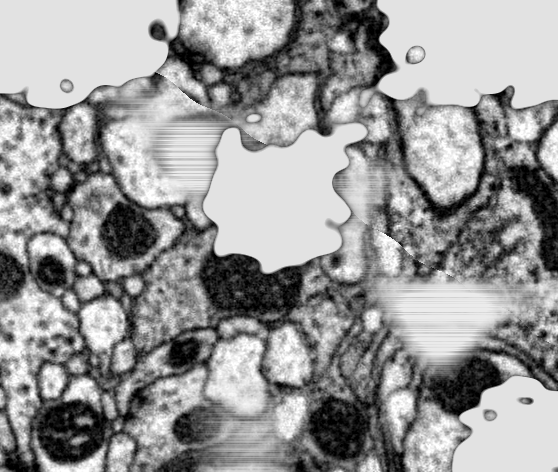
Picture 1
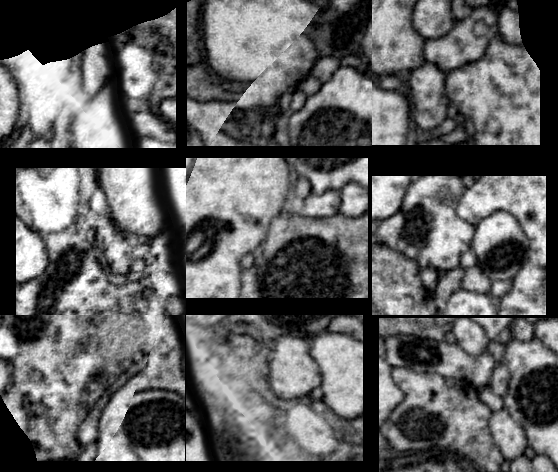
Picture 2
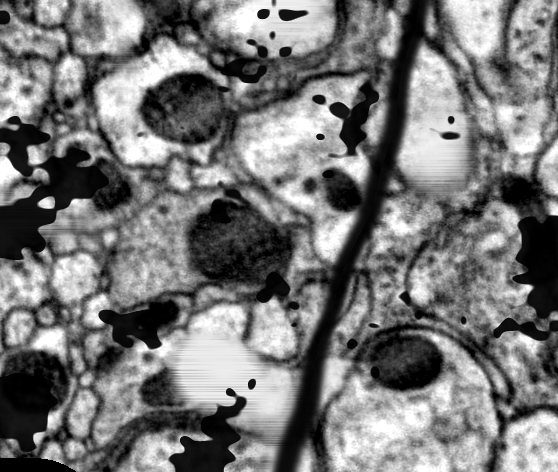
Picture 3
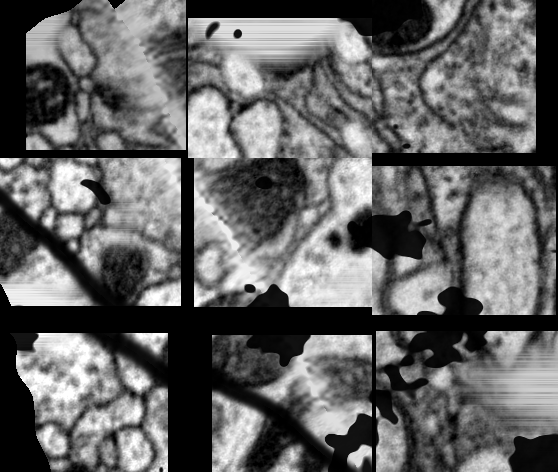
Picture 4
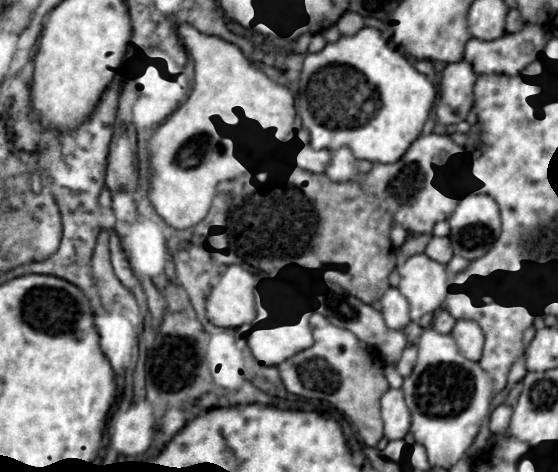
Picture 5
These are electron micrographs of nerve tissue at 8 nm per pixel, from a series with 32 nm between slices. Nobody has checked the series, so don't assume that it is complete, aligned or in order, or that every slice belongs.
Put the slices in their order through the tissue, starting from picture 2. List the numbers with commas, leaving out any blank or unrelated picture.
2, 5, 3, 4, 1

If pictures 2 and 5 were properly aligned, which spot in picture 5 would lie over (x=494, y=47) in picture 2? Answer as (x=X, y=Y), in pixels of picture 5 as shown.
(x=531, y=69)

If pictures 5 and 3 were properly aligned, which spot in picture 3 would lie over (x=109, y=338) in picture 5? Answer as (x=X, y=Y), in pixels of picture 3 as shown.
(x=336, y=377)

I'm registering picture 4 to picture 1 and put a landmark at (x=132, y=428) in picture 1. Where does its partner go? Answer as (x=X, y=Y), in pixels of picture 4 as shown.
(x=98, y=75)

